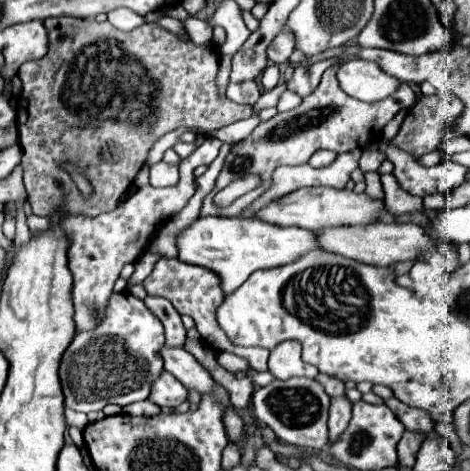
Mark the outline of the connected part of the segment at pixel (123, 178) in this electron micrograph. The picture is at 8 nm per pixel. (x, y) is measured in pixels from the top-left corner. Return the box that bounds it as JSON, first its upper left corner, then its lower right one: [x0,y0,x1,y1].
[18,17,254,217]

